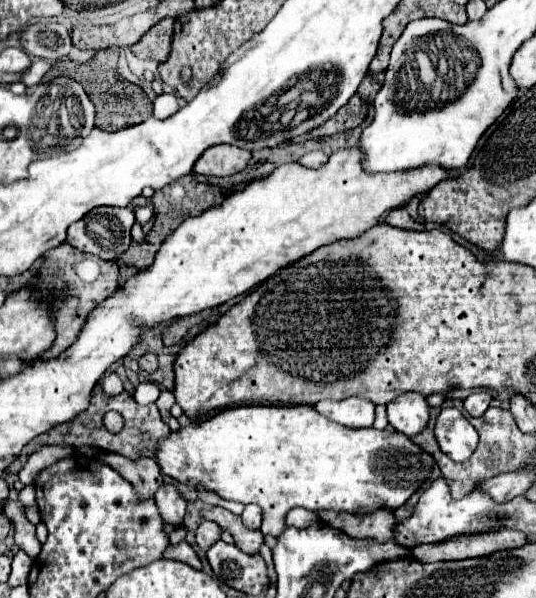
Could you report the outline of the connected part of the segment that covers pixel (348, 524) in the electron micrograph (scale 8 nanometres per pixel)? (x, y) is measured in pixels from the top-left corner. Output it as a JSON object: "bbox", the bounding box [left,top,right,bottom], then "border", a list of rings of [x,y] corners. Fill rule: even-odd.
{"bbox":[316,508,394,542],"border":[[[380,508],[378,512],[366,512],[366,516],[354,516],[350,512],[316,512],[318,518],[338,528],[340,532],[352,536],[352,538],[372,538],[378,542],[394,540],[394,512]]]}

